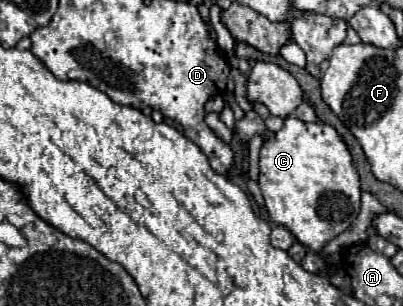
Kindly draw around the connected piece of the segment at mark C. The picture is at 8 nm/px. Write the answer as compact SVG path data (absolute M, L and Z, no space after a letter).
M288 116L282 130L276 132L272 142L266 142L260 150L260 180L258 186L264 194L264 202L270 220L288 228L294 238L306 248L320 252L332 238L342 234L360 212L360 178L352 162L352 154L338 132L324 122L306 124L294 116Z

